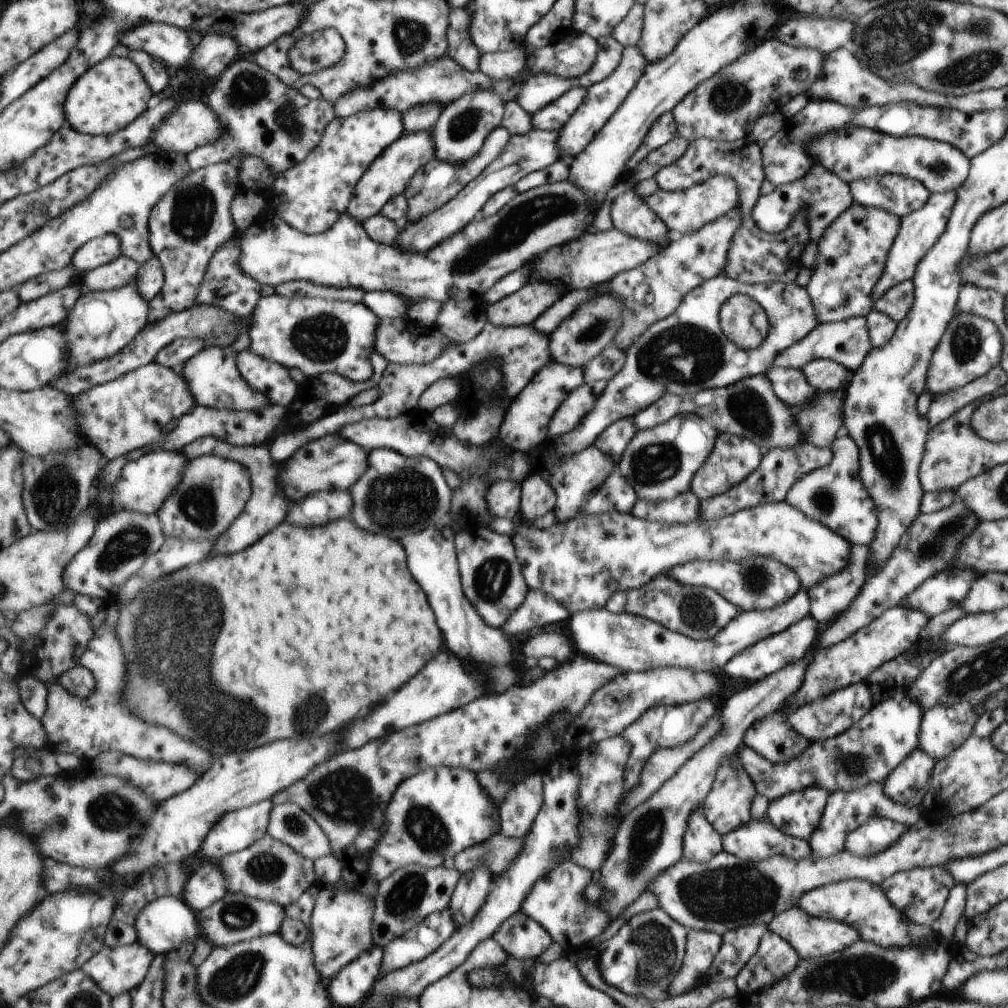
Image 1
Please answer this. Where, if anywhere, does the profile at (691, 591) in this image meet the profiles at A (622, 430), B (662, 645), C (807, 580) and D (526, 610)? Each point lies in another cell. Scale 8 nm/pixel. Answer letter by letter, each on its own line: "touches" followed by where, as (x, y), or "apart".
A: apart
B: touches (667, 627)
C: touches (631, 588)
D: apart

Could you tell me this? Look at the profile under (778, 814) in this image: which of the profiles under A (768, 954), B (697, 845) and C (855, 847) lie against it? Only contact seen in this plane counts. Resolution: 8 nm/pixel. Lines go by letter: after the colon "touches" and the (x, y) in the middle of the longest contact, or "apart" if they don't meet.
A: apart
B: apart
C: apart

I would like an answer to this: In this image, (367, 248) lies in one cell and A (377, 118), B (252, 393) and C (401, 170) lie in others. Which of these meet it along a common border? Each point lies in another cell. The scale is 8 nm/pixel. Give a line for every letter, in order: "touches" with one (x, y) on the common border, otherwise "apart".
A: touches (305, 231)
B: apart
C: touches (353, 217)

